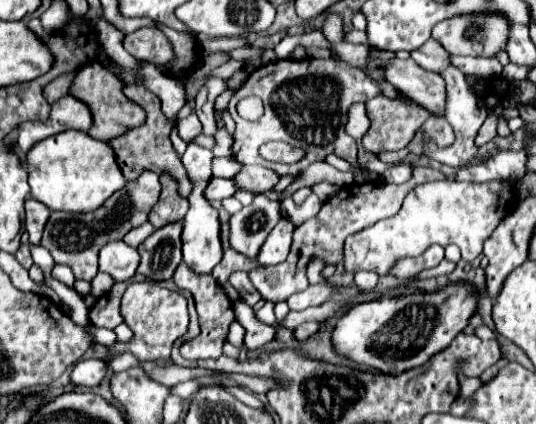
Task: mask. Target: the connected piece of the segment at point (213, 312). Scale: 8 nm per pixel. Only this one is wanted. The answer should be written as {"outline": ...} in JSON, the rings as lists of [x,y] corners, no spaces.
{"outline":[[[184,263],[178,265],[178,269],[174,273],[174,283],[180,289],[188,289],[192,293],[192,297],[196,301],[196,311],[198,311],[198,317],[200,317],[200,335],[196,339],[186,341],[180,347],[182,357],[186,357],[186,359],[218,359],[222,355],[224,341],[228,339],[230,323],[236,321],[236,313],[232,309],[230,299],[226,297],[224,289],[220,287],[220,283],[212,275],[196,275]]]}

